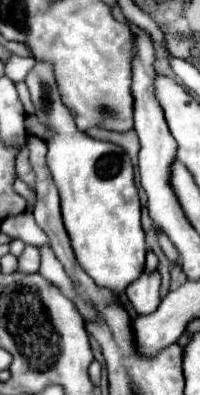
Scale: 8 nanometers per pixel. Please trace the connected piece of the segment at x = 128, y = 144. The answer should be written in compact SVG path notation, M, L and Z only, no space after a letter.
M91 128L85 131L89 136L103 141L109 141L123 147L123 150L129 156L134 167L138 165L138 153L140 150L140 143L134 129L126 133L117 133L107 131L101 128Z

